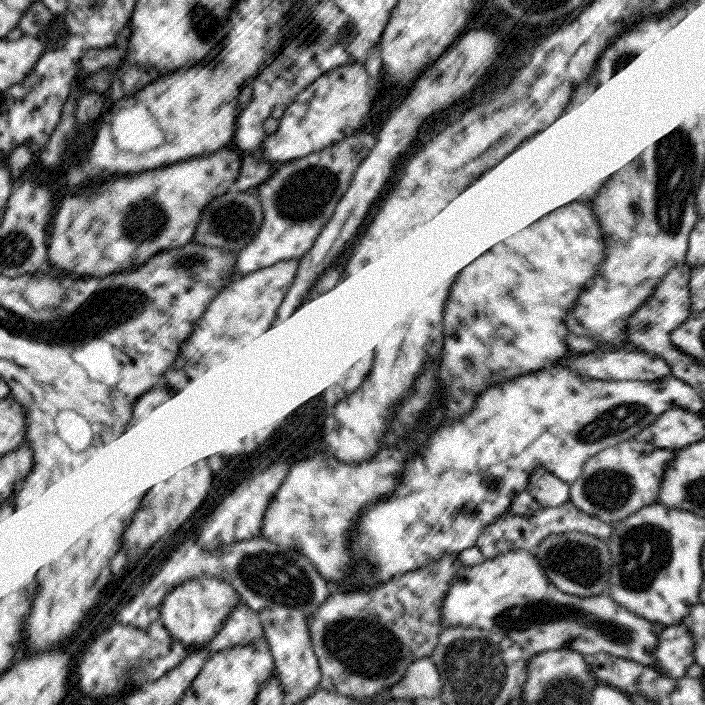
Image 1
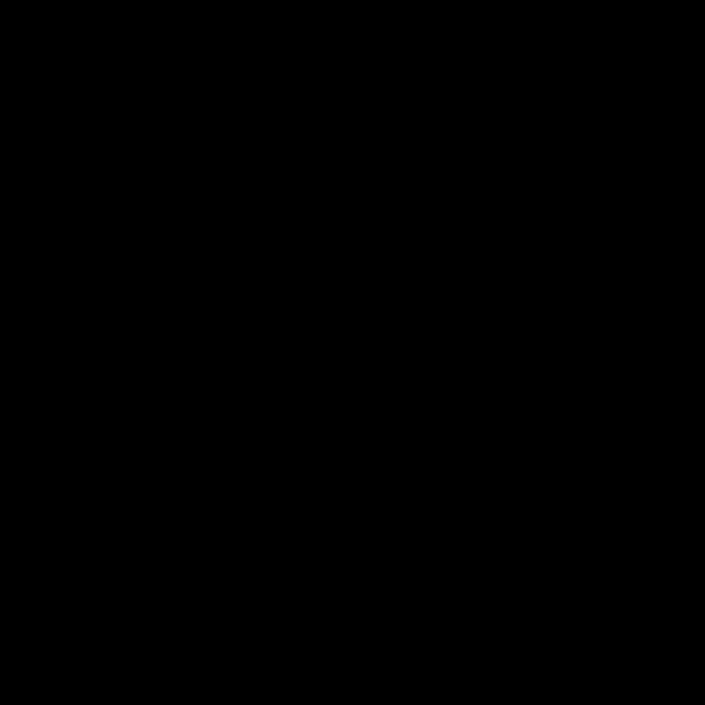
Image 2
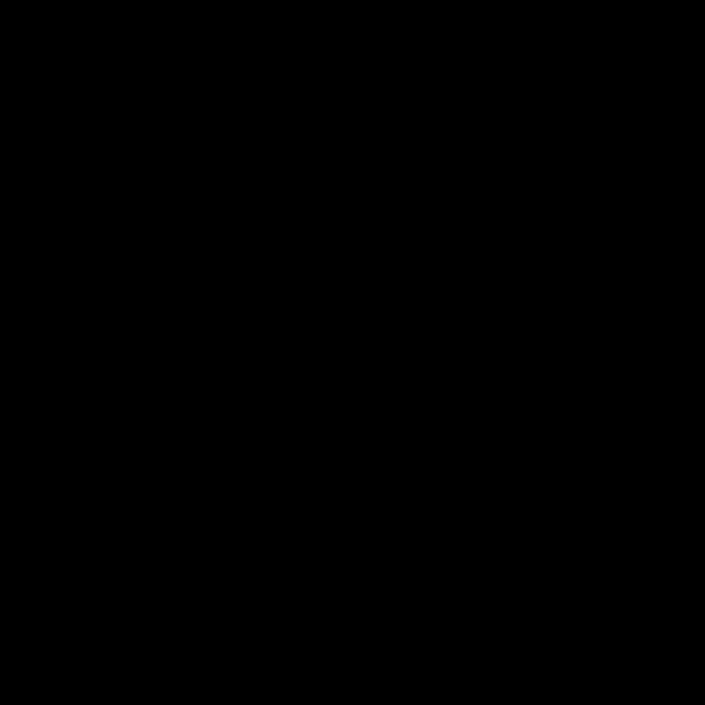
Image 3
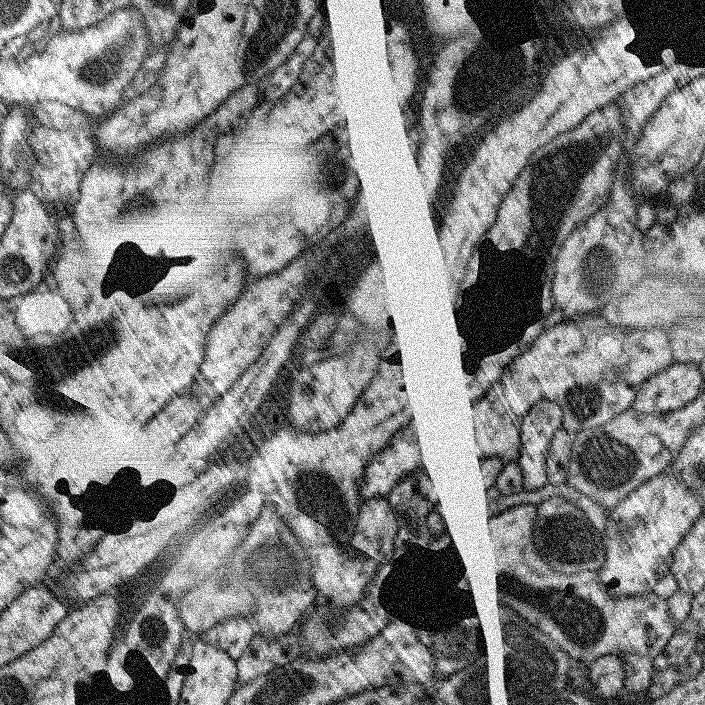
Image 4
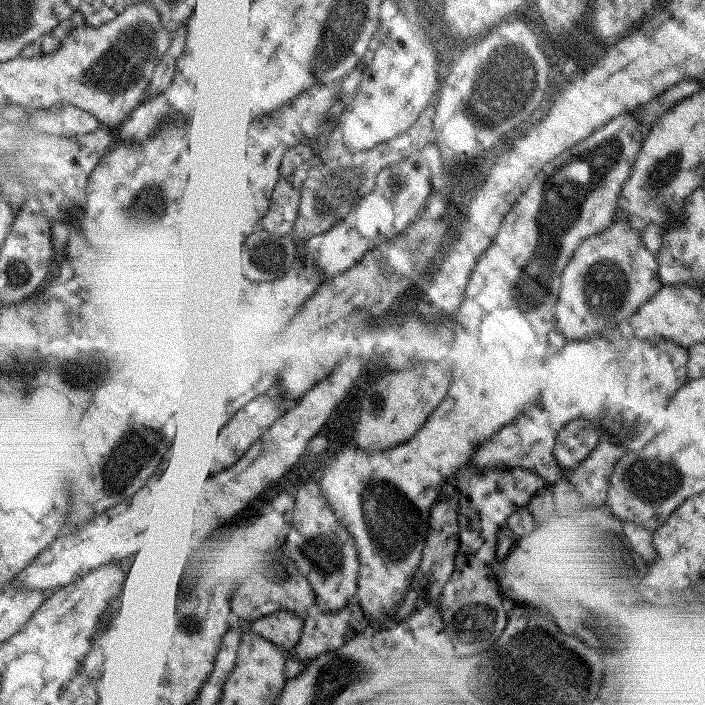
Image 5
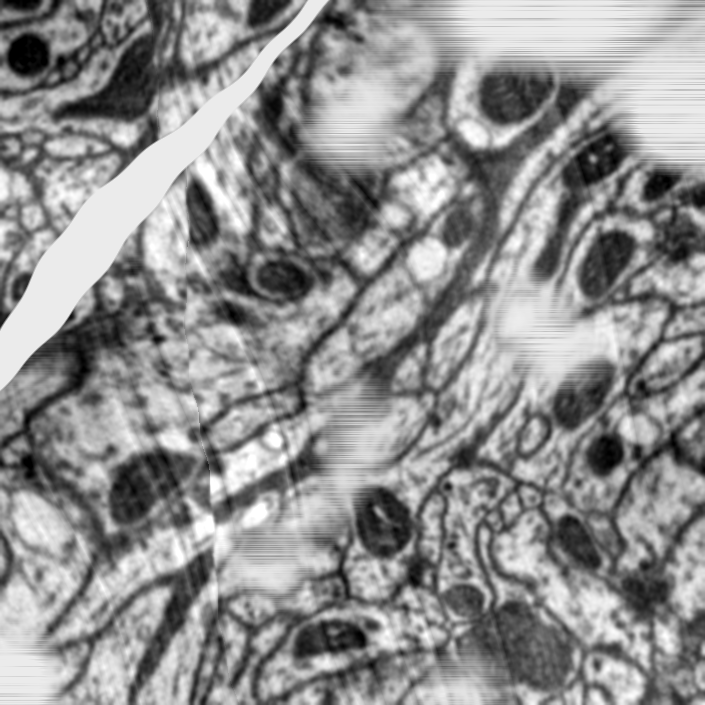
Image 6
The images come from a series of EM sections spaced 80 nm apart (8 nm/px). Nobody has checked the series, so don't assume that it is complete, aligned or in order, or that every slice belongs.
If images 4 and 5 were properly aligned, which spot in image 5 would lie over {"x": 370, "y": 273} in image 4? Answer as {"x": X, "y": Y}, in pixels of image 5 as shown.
{"x": 429, "y": 280}

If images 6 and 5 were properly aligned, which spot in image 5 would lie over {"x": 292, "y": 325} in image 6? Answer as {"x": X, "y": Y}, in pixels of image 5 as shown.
{"x": 269, "y": 306}

